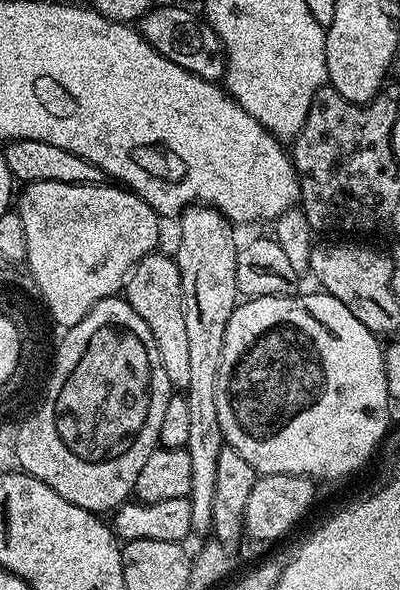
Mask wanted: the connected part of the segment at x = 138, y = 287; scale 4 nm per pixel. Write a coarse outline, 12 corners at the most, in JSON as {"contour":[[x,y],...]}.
{"contour":[[170,253],[147,254],[125,297],[149,324],[165,376],[189,384],[181,272]]}

